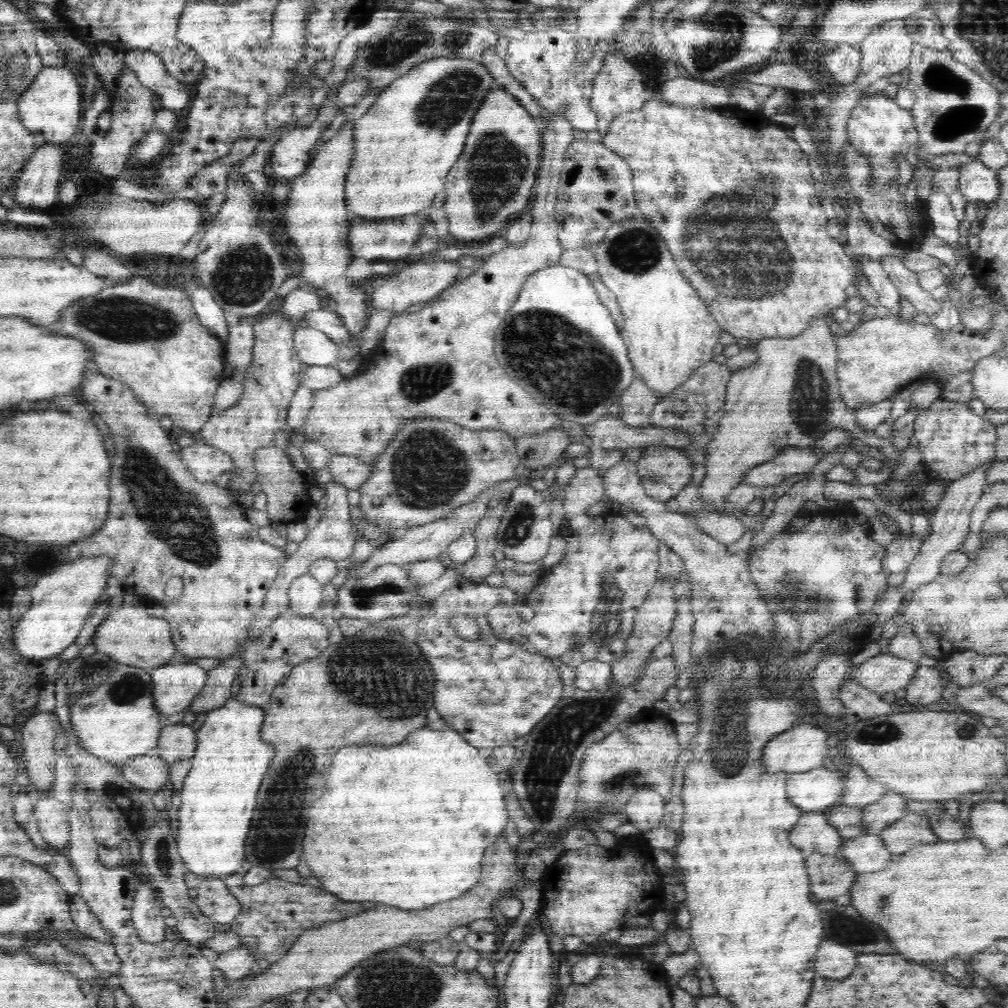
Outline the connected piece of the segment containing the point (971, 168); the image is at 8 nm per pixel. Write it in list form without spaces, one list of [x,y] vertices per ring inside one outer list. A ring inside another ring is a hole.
[[[974,160],[960,165],[959,189],[967,200],[983,202],[986,205],[1000,197],[1001,181],[998,170]]]

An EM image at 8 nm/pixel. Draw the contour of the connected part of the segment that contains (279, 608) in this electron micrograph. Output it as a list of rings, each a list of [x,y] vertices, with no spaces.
[[[330,481],[325,484],[325,495],[327,506],[324,515],[318,525],[308,532],[305,540],[298,545],[298,550],[288,557],[282,566],[279,575],[274,580],[274,584],[268,590],[264,607],[260,608],[252,622],[250,622],[250,637],[257,639],[262,631],[272,624],[274,619],[284,611],[288,611],[290,606],[289,592],[291,584],[296,577],[309,572],[312,562],[320,558],[330,558],[334,561],[340,561],[350,558],[357,542],[356,529],[352,525],[350,516],[350,506],[348,506],[348,488],[344,483],[334,483]]]

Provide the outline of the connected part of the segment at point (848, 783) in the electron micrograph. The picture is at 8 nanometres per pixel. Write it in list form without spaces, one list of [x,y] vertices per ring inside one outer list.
[[[856,765],[845,766],[845,788],[838,805],[864,807],[880,800],[886,792],[886,785],[874,781],[864,769]]]

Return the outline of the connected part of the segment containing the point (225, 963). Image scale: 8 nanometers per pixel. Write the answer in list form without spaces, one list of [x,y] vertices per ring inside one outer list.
[[[244,946],[220,953],[212,963],[213,968],[221,970],[226,984],[246,977],[257,967],[252,951]]]

